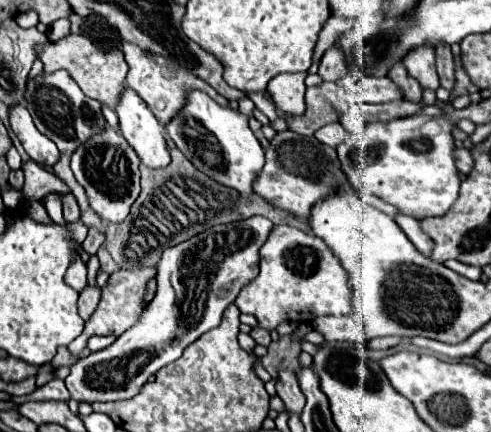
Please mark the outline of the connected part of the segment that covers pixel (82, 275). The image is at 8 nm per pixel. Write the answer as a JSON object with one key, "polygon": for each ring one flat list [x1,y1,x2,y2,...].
{"polygon":[[74,257,72,261,76,261,76,263,72,263,72,265,68,267,66,283,68,283,70,287,74,287,76,291,82,291,84,285,86,285,86,265,84,265,84,261,82,261,80,257]]}

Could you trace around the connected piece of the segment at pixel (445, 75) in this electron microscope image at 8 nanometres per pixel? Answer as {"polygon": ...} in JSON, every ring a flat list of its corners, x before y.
{"polygon":[[442,43,436,45,436,69,438,69,440,85,450,91,456,83,456,77,454,77,454,55,448,45]]}

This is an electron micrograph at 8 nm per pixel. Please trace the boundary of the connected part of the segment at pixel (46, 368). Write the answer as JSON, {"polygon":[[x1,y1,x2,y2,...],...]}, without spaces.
{"polygon":[[50,364,42,365,35,377,36,387,41,387,55,378,54,368]]}

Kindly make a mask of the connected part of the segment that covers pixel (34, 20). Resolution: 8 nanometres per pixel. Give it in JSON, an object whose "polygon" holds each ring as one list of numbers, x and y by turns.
{"polygon":[[34,10,20,13,16,16,16,22,22,28,36,27,39,23,38,14]]}

